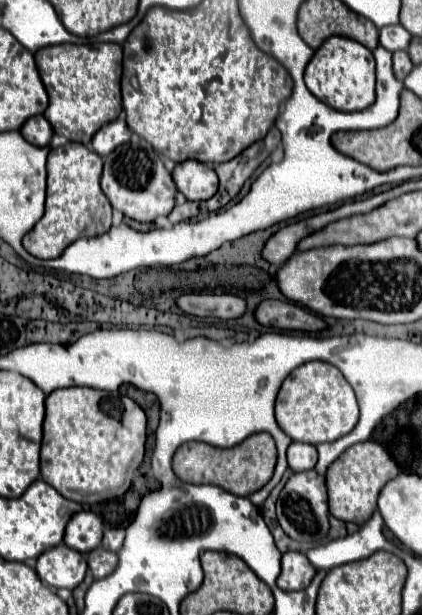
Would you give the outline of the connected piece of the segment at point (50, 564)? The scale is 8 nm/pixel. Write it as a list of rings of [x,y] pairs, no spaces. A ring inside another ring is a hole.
[[[56,545],[42,553],[36,561],[36,573],[40,581],[56,589],[74,589],[86,575],[86,557],[66,545]]]

